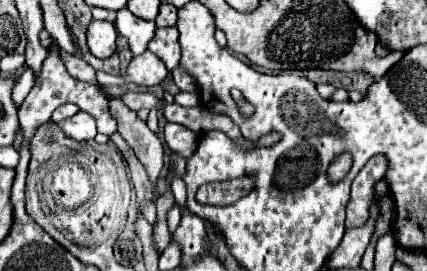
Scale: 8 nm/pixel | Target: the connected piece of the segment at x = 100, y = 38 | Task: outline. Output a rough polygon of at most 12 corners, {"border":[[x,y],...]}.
{"border":[[94,20],[88,26],[88,48],[96,58],[116,50],[112,22]]}

